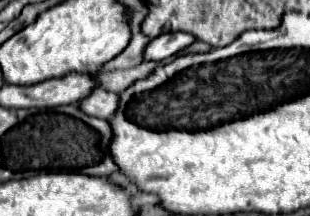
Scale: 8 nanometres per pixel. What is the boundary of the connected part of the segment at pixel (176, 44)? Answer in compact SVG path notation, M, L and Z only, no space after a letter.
M173 32L173 34L161 34L159 38L151 40L145 48L145 60L165 60L169 56L175 56L183 48L191 46L197 38L187 32Z

